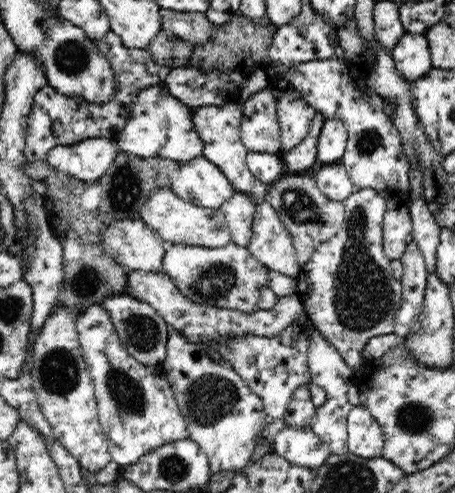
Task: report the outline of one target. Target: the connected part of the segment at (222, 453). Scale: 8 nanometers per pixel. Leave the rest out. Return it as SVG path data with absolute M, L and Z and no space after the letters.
M168 334L166 342L166 361L162 364L166 379L172 387L177 405L187 423L189 438L198 443L198 446L208 455L208 463L213 474L218 472L234 472L238 474L250 465L250 456L256 446L258 437L266 424L263 415L262 398L254 394L244 381L229 365L219 364L211 360L202 345L190 342L182 334Z

